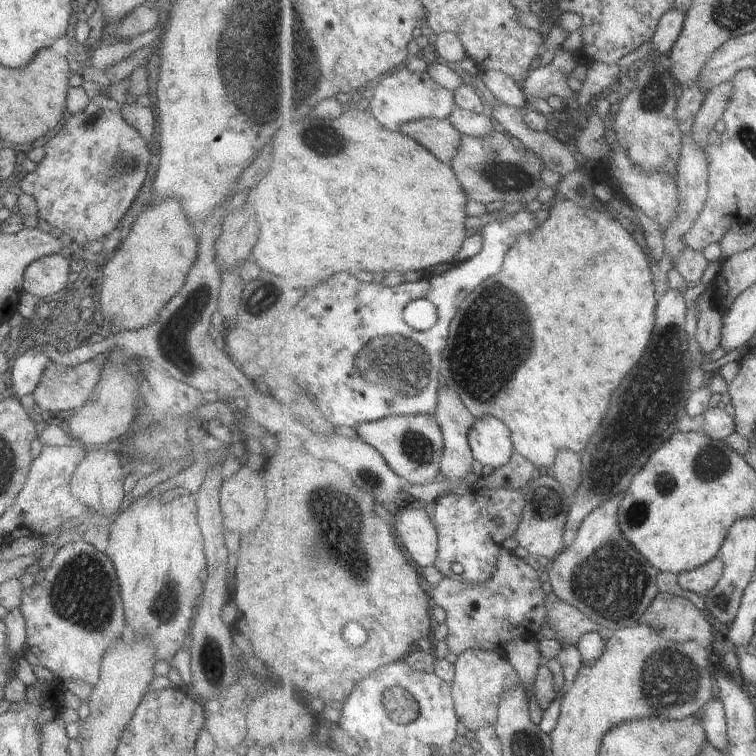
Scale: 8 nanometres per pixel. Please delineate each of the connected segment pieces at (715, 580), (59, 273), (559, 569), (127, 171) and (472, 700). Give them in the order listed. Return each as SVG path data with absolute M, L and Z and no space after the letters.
M718 556L699 569L680 573L678 581L682 588L694 591L704 598L723 580L725 570L724 558Z
M60 253L50 254L32 262L23 275L24 292L37 299L46 298L67 287L70 262Z
M624 496L612 498L604 506L600 506L594 514L590 514L580 527L576 542L553 560L546 569L546 576L551 580L553 592L557 597L572 606L577 606L594 622L614 631L640 625L644 614L651 609L652 604L661 593L658 588L660 570L636 546L632 546L632 542L624 536L624 531L620 528L619 510L625 499Z
M95 92L89 93L89 99L88 106L81 110L80 114L66 116L50 135L39 143L45 155L37 168L33 172L19 174L20 189L36 201L38 220L44 219L52 228L62 230L64 237L80 247L116 235L120 221L148 177L152 153L140 132L122 118L118 100Z
M474 648L461 654L454 663L456 680L452 685L452 698L456 714L468 730L479 731L484 727L496 727L500 705L510 690L522 684L519 670L507 658L503 650L478 650Z

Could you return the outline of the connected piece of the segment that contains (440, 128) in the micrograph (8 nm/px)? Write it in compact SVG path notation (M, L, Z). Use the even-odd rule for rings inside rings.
M423 118L404 125L404 134L416 138L432 150L442 162L453 164L460 152L464 135L451 119Z

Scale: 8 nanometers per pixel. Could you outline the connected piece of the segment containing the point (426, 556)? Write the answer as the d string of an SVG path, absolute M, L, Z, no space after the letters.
M393 508L396 513L395 517L395 532L404 541L404 546L408 549L408 552L412 554L412 558L417 562L422 568L428 568L430 566L435 566L438 562L439 552L440 552L440 540L439 540L439 530L434 526L435 519L430 516L425 509L420 510L406 510L406 512L399 512L399 508Z

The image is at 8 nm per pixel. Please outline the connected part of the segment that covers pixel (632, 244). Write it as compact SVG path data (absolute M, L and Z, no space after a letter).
M573 195L567 196L557 204L552 201L546 207L549 210L549 218L545 223L539 226L538 230L534 230L534 232L524 232L524 234L518 238L516 246L508 252L502 272L500 272L498 276L484 282L483 285L480 285L479 288L468 297L468 302L464 302L460 314L456 316L456 322L452 324L452 342L450 342L450 346L448 346L446 354L444 354L444 356L446 356L446 358L444 358L444 376L446 376L446 382L442 380L443 384L448 384L450 388L454 388L454 376L456 376L456 392L462 396L462 400L466 402L466 406L472 410L472 414L474 414L477 419L486 418L486 416L496 416L496 418L500 418L500 420L506 422L508 428L513 432L515 450L526 456L528 460L534 462L538 470L540 468L553 468L560 450L576 450L576 452L583 454L584 450L588 448L591 438L598 432L600 424L604 422L604 418L606 418L606 414L608 414L608 408L610 408L610 404L612 404L612 398L614 398L616 390L622 386L624 378L643 361L644 355L647 353L648 348L650 348L652 338L655 336L656 324L658 324L657 312L659 309L659 301L658 298L656 298L656 282L654 282L654 273L652 273L652 271L655 271L656 266L652 258L648 256L648 252L642 250L642 246L636 242L634 236L622 226L622 222L619 222L618 219L609 216L605 212L601 212L601 210L599 211L595 206L582 206L581 202Z

